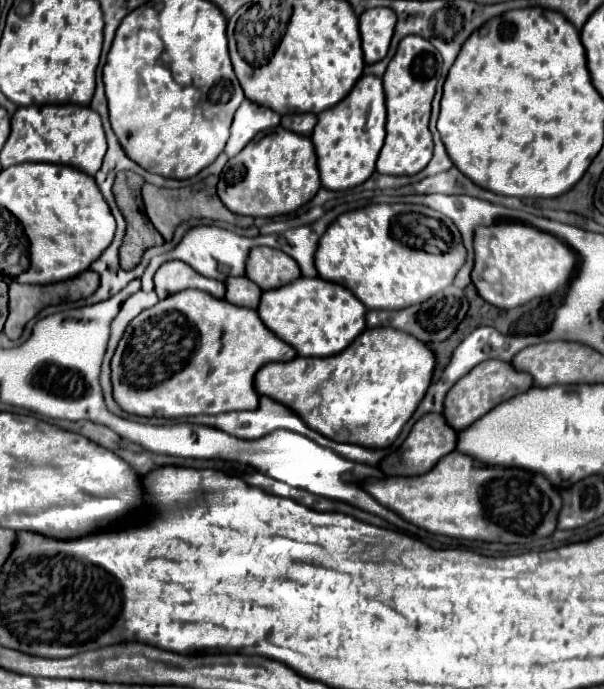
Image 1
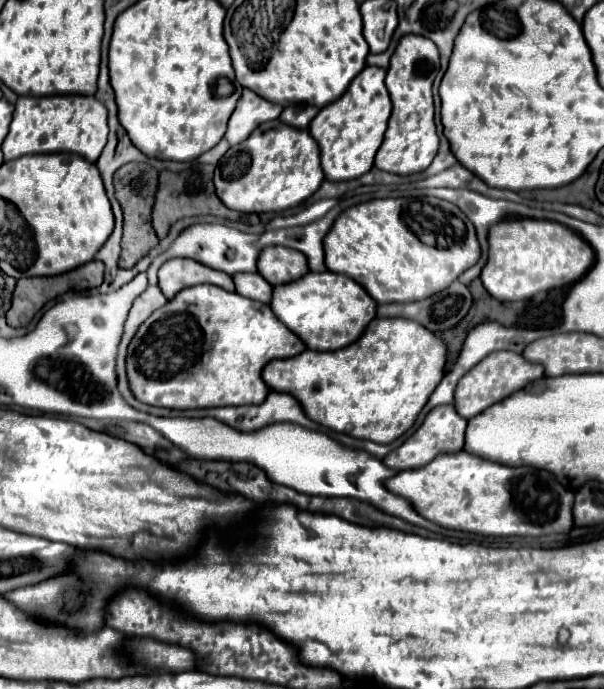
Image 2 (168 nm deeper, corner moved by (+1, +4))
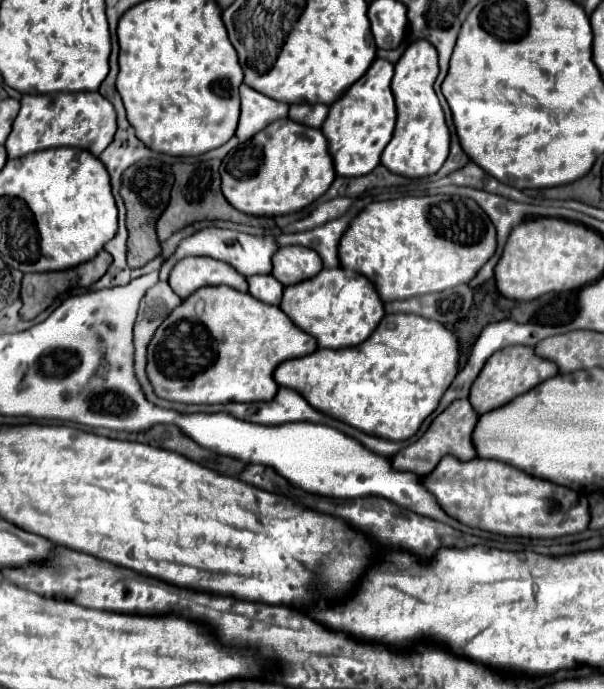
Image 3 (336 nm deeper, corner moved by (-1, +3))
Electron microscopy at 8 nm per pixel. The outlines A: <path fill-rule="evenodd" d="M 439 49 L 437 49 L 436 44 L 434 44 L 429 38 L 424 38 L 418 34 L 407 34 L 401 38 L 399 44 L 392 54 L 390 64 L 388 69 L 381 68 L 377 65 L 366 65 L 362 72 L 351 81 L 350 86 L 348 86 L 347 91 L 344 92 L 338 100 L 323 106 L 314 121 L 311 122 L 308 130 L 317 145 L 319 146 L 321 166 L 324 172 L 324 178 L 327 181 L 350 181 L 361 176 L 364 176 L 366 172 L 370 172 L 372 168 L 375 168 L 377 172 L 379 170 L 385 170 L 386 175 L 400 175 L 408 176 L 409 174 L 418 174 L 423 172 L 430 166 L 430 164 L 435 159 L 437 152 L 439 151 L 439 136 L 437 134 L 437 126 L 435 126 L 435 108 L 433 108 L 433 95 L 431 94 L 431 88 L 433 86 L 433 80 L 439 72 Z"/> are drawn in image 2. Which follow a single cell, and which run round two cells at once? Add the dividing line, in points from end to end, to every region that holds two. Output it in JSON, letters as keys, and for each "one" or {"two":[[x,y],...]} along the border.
{"A":{"two":[[387,69],[384,86],[389,95],[391,110],[382,142],[373,158],[374,167]]}}

